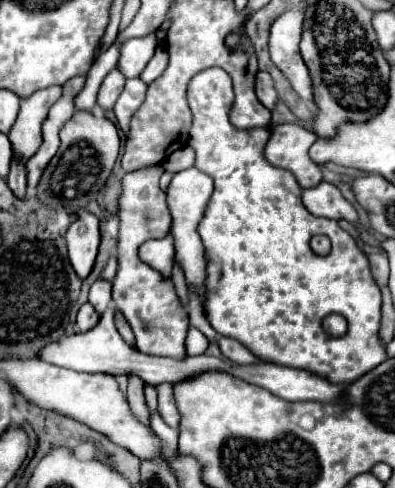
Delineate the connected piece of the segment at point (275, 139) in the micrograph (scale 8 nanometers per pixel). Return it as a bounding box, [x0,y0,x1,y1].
[264,123,322,189]

